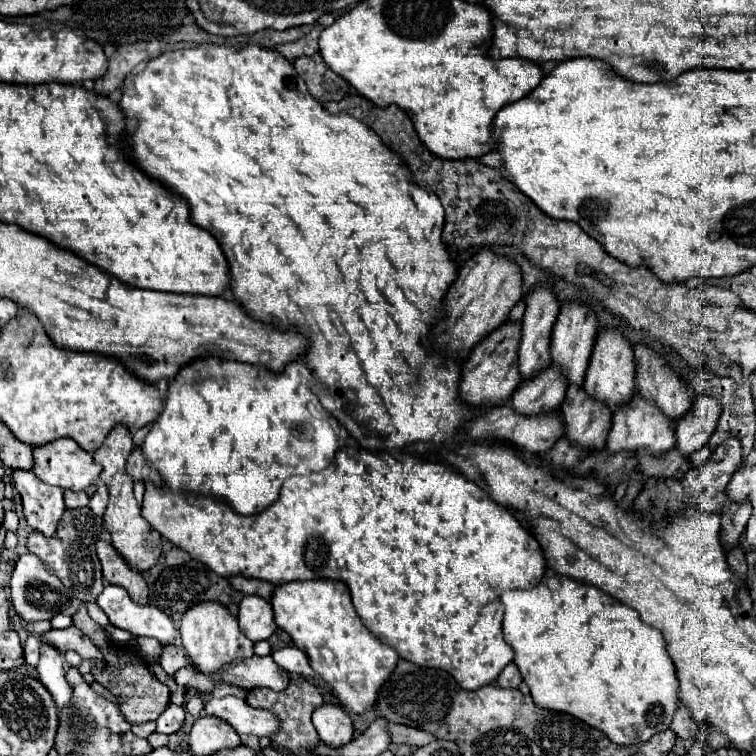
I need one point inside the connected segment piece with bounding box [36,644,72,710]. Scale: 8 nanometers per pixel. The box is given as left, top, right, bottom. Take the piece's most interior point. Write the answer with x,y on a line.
50,669

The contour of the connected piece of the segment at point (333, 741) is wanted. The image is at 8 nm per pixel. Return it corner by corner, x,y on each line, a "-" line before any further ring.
322,704
320,708
316,708
312,722
324,744
338,748
352,740
352,720
338,704

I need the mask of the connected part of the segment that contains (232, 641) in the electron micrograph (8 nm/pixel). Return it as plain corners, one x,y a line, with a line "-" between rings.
210,602
210,604
196,604
190,608
190,612
184,612
180,620
180,636
182,646
190,658
190,662
204,674
218,672
224,664
230,664
234,660
250,658
254,654
254,642
246,640
246,636
238,628
236,616
228,612
224,604

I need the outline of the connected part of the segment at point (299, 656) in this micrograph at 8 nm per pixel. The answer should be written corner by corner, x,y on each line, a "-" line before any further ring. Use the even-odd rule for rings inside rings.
292,646
292,648
282,648
282,650
272,652
272,658
274,658
274,662
276,662
280,668
284,668
286,672
290,672
290,674
300,674
300,676
310,676
310,678
314,678
319,685
324,687
328,693
333,695
332,690
324,680
310,668
308,658
306,658
306,654
304,654
302,650
298,650
298,648
294,648
294,646

